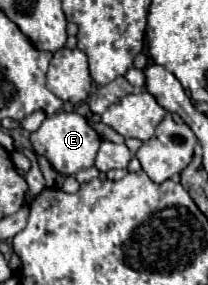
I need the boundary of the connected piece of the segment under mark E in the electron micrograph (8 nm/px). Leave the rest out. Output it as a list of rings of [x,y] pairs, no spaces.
[[[56,113],[52,117],[46,117],[40,129],[30,133],[30,143],[38,155],[44,155],[50,165],[64,177],[76,175],[82,169],[88,169],[94,165],[100,137],[98,133],[86,123],[86,119],[78,113]]]

